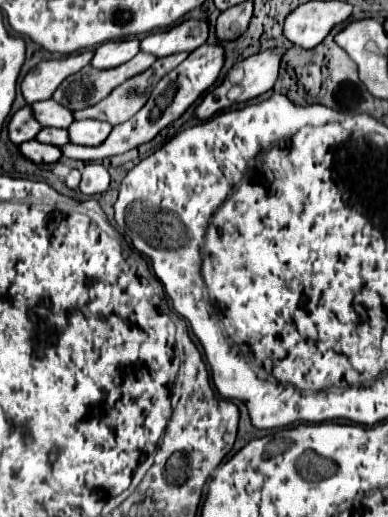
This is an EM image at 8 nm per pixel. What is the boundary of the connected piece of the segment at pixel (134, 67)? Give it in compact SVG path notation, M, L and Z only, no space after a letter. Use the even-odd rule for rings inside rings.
M138 53L134 59L128 63L116 67L116 69L94 69L92 65L86 65L78 73L70 75L68 79L62 81L62 85L54 91L52 99L58 101L60 105L66 105L66 109L76 111L76 109L86 109L98 101L102 101L114 87L124 83L126 79L146 71L156 57L148 53Z

